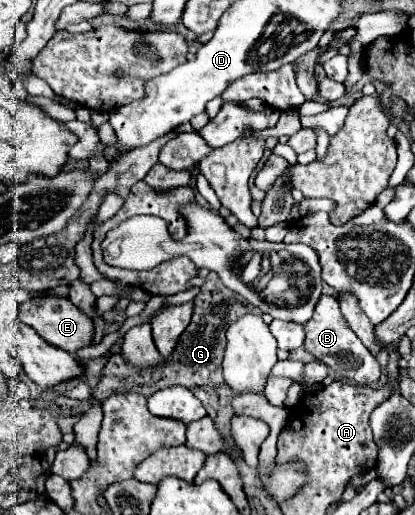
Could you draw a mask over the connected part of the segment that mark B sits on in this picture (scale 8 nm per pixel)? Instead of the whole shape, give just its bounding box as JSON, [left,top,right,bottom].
[304,296,380,384]

